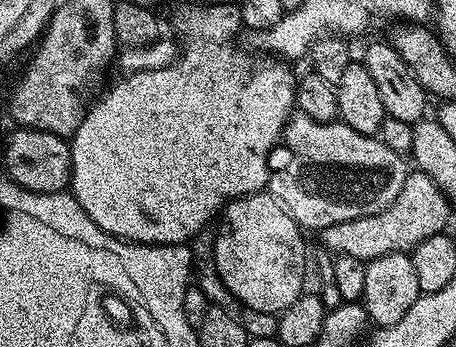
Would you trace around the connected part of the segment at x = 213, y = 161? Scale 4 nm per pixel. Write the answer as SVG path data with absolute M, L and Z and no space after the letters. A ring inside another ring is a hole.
M183 16L179 17L180 36L185 40L184 49L179 49L178 55L165 68L155 68L149 72L127 73L100 101L89 107L88 113L82 118L82 126L70 138L72 149L72 183L70 193L76 199L76 204L101 230L105 237L115 238L130 244L188 244L199 231L209 227L214 218L221 215L225 204L237 200L239 196L248 196L251 192L259 192L268 183L268 155L275 144L281 143L284 127L294 115L296 108L297 77L283 59L271 54L253 54L236 48L231 40L224 40L228 32L212 32L208 28L208 20L212 16Z

